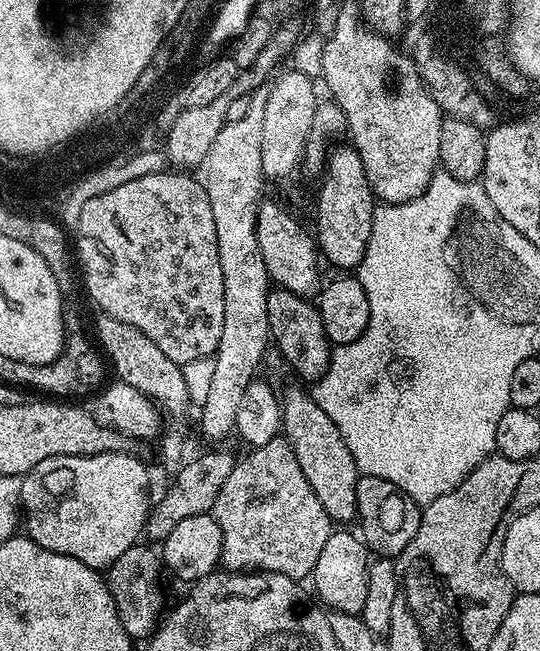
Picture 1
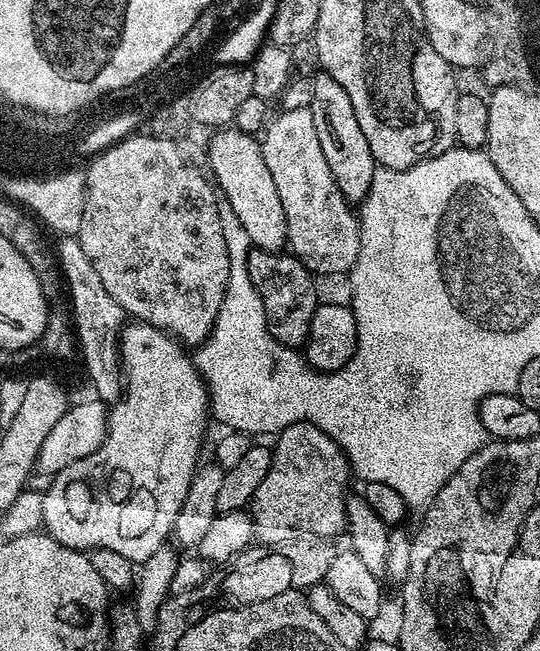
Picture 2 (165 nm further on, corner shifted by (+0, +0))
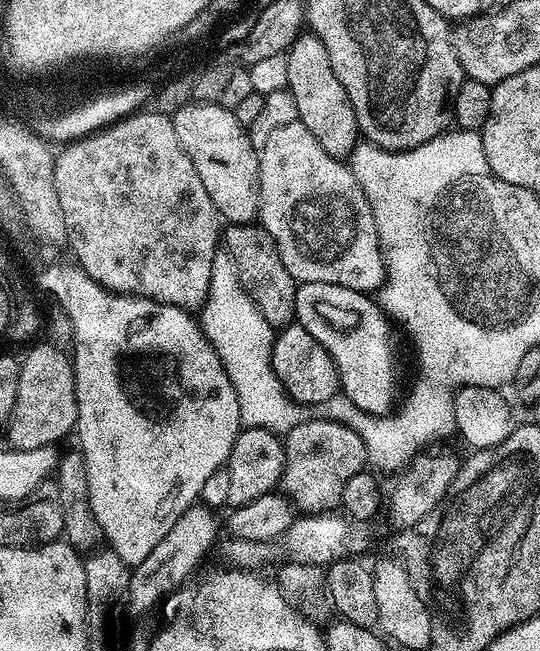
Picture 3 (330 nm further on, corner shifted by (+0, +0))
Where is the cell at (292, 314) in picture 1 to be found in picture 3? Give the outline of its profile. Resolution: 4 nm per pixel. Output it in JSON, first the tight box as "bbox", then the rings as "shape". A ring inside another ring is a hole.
{"bbox":[222,223,298,330],"shape":[[[259,223],[228,224],[222,232],[222,248],[232,257],[238,270],[240,286],[247,292],[254,306],[266,318],[266,322],[279,330],[288,327],[296,319],[296,289],[298,282],[282,266],[282,258],[276,249],[274,238]]]}

